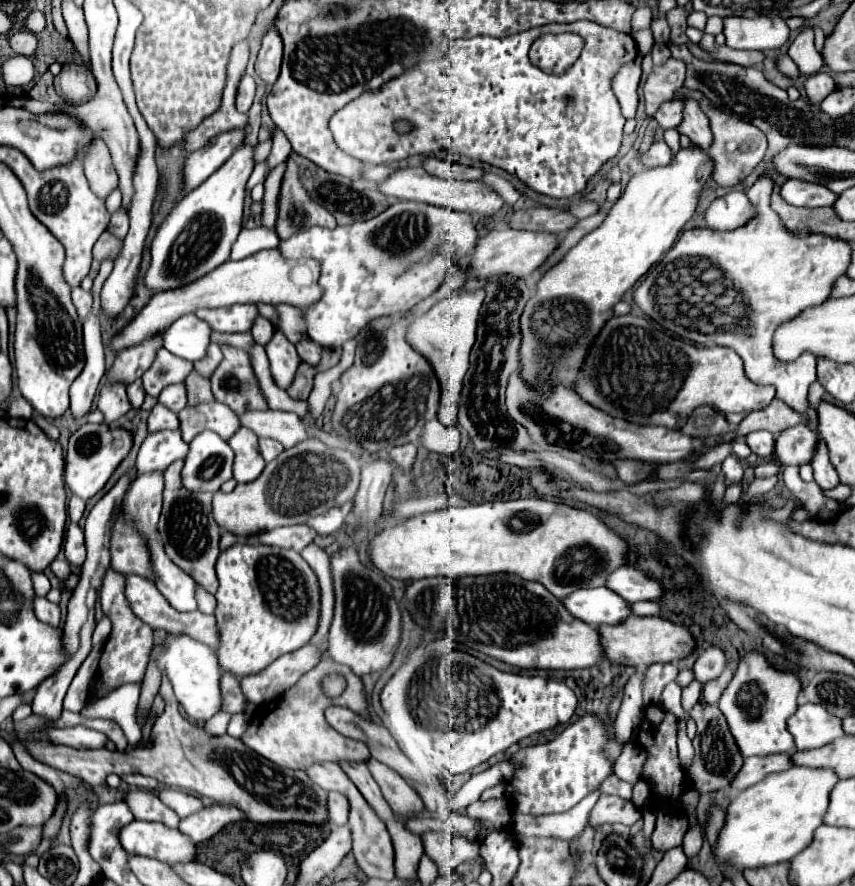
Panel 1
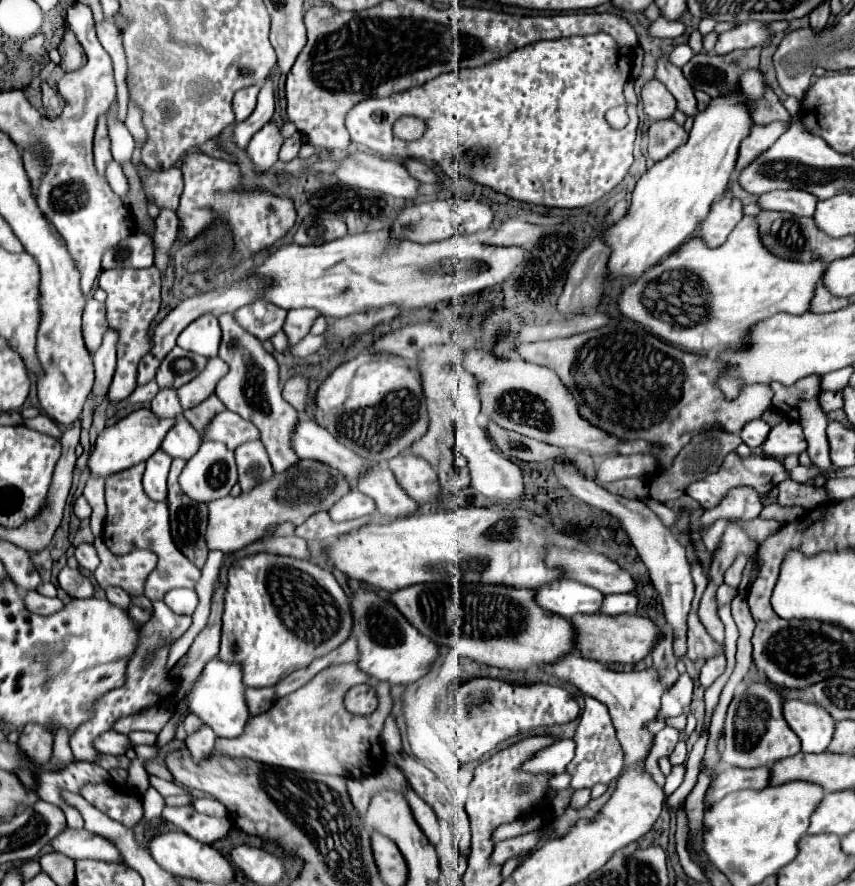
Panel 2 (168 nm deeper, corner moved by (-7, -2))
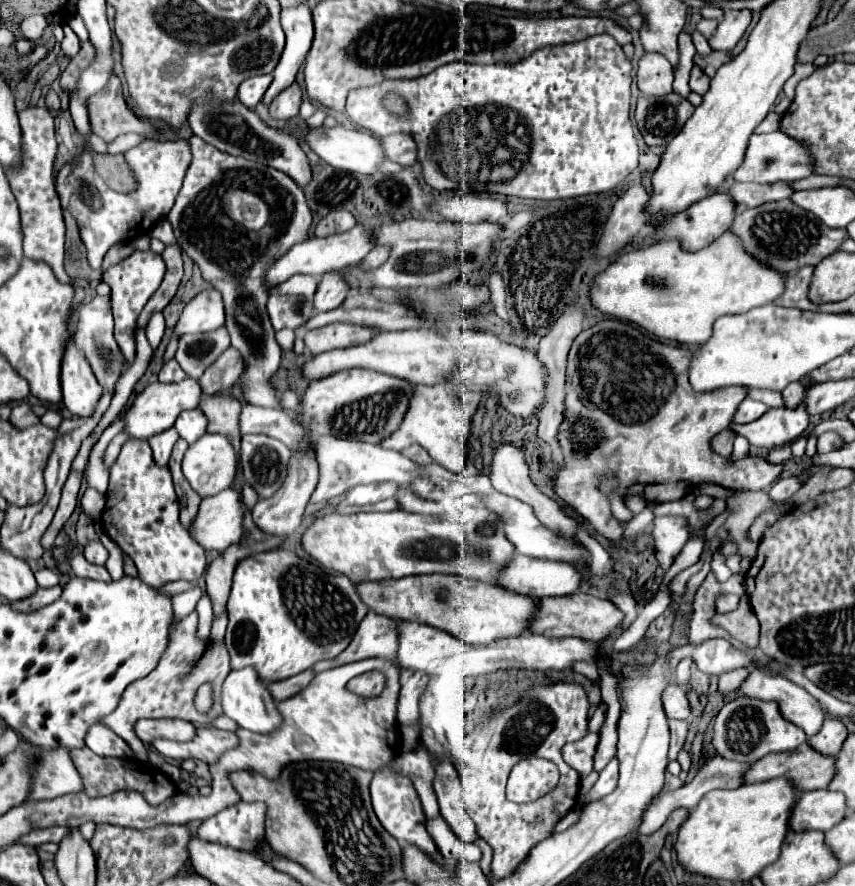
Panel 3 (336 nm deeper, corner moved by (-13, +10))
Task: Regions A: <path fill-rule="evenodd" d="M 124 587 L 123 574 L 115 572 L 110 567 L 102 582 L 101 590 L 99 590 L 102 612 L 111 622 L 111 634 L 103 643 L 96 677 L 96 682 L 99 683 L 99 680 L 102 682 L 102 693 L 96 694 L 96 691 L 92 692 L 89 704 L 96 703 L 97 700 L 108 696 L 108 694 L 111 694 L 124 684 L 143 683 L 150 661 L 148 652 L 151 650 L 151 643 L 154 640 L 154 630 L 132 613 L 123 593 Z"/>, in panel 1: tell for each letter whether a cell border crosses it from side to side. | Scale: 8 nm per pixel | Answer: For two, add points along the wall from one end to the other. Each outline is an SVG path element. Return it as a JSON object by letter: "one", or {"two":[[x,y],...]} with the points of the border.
{"A":"one"}

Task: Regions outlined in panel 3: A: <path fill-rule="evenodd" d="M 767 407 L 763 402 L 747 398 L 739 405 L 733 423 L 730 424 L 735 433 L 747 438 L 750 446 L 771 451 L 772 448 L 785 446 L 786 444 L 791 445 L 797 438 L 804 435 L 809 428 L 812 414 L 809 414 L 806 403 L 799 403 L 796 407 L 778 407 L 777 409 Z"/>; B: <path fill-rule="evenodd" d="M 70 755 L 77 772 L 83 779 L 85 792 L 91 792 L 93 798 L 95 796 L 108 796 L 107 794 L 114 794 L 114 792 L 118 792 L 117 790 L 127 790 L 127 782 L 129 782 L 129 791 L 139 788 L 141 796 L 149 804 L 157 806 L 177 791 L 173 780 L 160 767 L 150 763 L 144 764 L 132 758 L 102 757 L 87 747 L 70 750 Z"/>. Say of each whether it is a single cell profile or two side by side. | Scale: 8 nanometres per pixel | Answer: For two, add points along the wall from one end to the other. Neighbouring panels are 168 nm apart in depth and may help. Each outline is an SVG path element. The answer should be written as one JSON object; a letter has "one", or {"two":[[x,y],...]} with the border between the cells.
{"A":{"two":[[769,409],[748,423],[733,423]]},"B":"one"}

